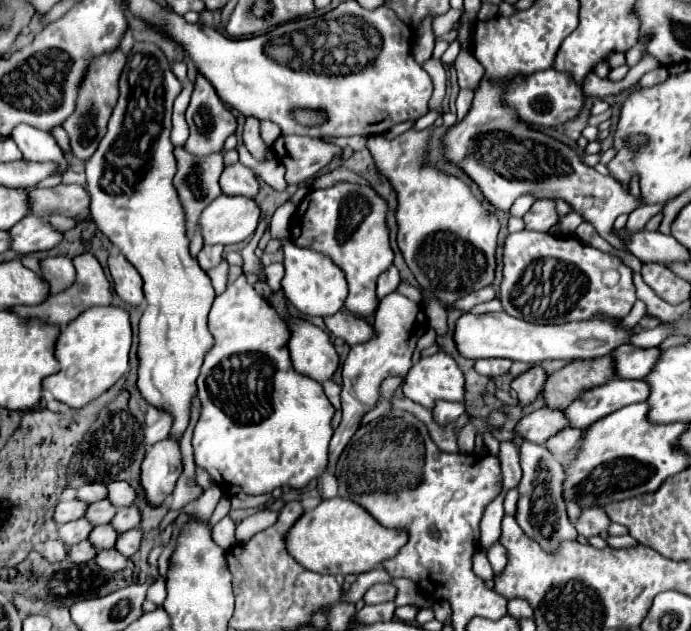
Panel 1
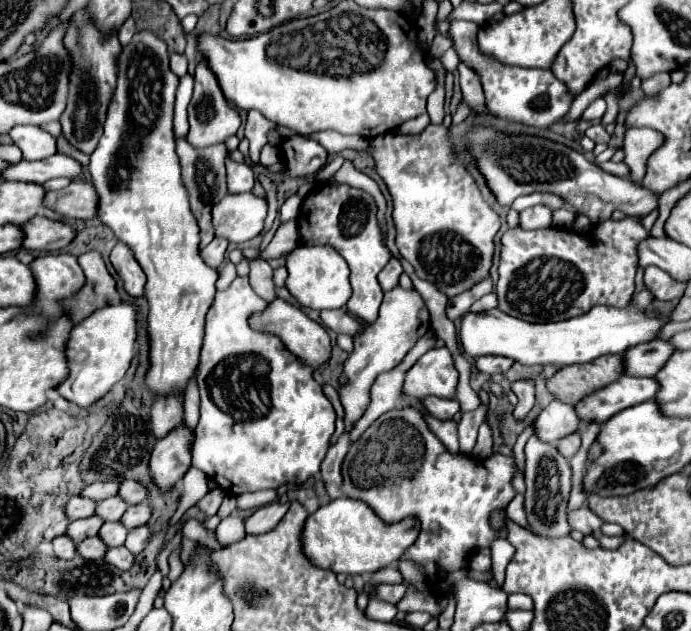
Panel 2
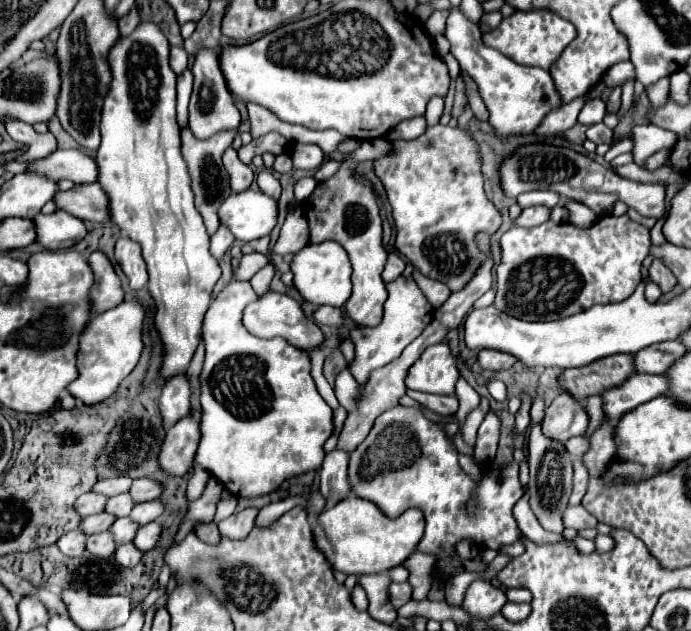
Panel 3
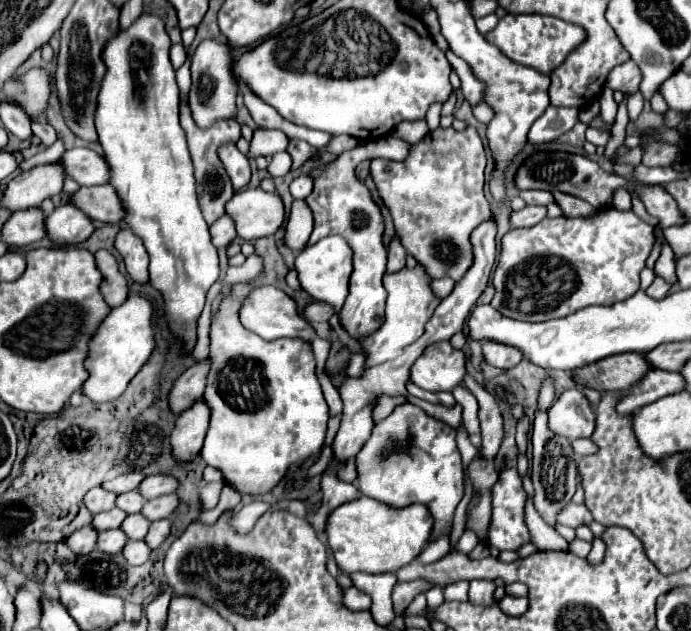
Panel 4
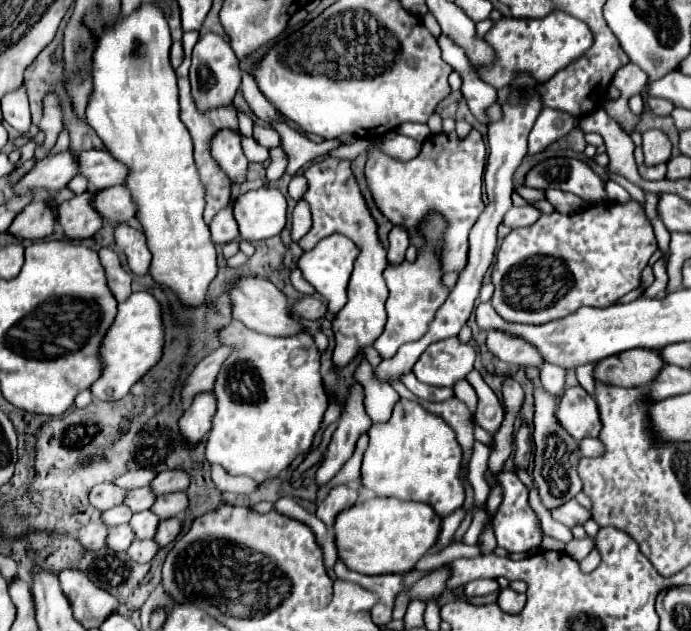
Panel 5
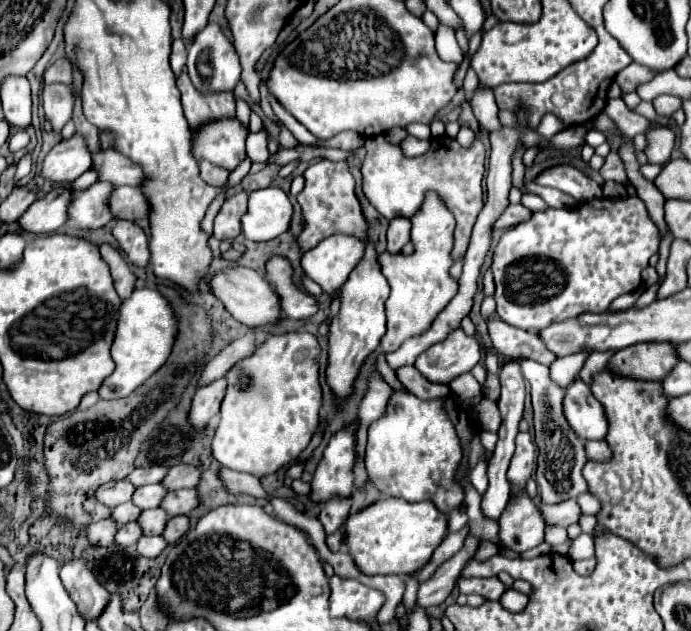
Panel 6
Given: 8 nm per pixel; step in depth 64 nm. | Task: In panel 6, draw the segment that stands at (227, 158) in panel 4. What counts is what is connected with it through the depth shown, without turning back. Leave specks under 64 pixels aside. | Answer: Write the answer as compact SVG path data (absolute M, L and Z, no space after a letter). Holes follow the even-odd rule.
M236 116L210 120L192 130L192 156L232 172L246 156L246 136L248 128Z

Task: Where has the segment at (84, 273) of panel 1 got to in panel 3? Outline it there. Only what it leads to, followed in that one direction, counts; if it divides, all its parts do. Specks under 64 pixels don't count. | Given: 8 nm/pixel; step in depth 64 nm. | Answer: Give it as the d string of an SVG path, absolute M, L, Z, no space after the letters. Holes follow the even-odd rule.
M100 250L92 252L88 256L88 262L96 276L96 284L92 286L92 302L94 302L94 310L100 314L118 306L124 300L124 290L114 270L114 264L108 260L104 252Z

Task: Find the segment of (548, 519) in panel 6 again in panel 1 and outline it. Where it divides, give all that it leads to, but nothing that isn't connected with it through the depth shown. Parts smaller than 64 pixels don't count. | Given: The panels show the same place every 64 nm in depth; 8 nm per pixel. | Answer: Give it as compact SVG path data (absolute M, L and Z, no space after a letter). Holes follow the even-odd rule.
M586 508L582 510L582 514L578 516L578 520L574 522L578 534L590 538L590 536L600 536L606 532L606 528L610 526L608 516L604 516L604 512L600 508Z

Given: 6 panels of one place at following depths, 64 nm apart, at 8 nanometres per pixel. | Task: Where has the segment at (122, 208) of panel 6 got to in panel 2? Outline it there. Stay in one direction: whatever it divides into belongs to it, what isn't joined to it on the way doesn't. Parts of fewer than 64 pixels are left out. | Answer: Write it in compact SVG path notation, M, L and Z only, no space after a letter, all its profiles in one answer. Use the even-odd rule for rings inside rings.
M74 180L68 188L48 192L44 198L44 206L66 218L92 220L98 216L98 192L90 182Z

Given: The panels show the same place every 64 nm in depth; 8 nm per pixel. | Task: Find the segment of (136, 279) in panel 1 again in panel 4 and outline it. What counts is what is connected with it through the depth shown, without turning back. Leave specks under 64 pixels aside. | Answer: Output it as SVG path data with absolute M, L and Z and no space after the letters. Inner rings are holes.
M128 228L120 230L116 236L116 250L122 254L126 270L134 282L148 282L148 252L142 240Z

